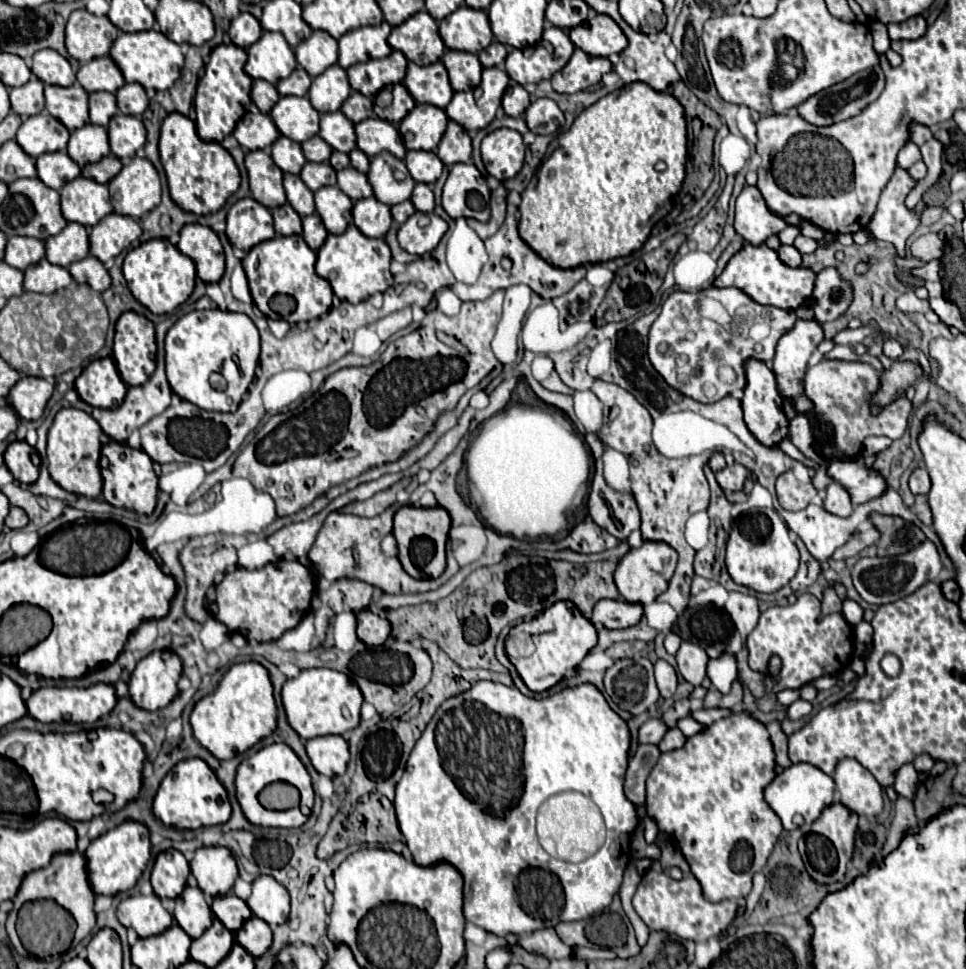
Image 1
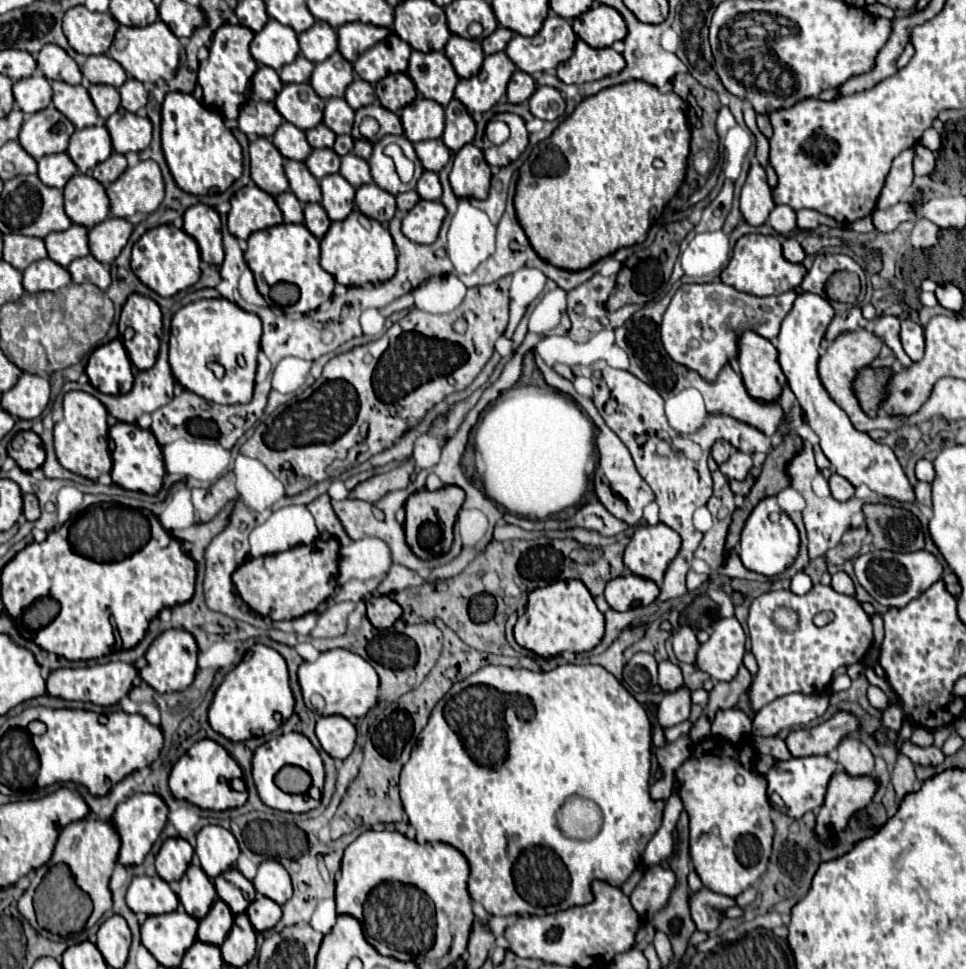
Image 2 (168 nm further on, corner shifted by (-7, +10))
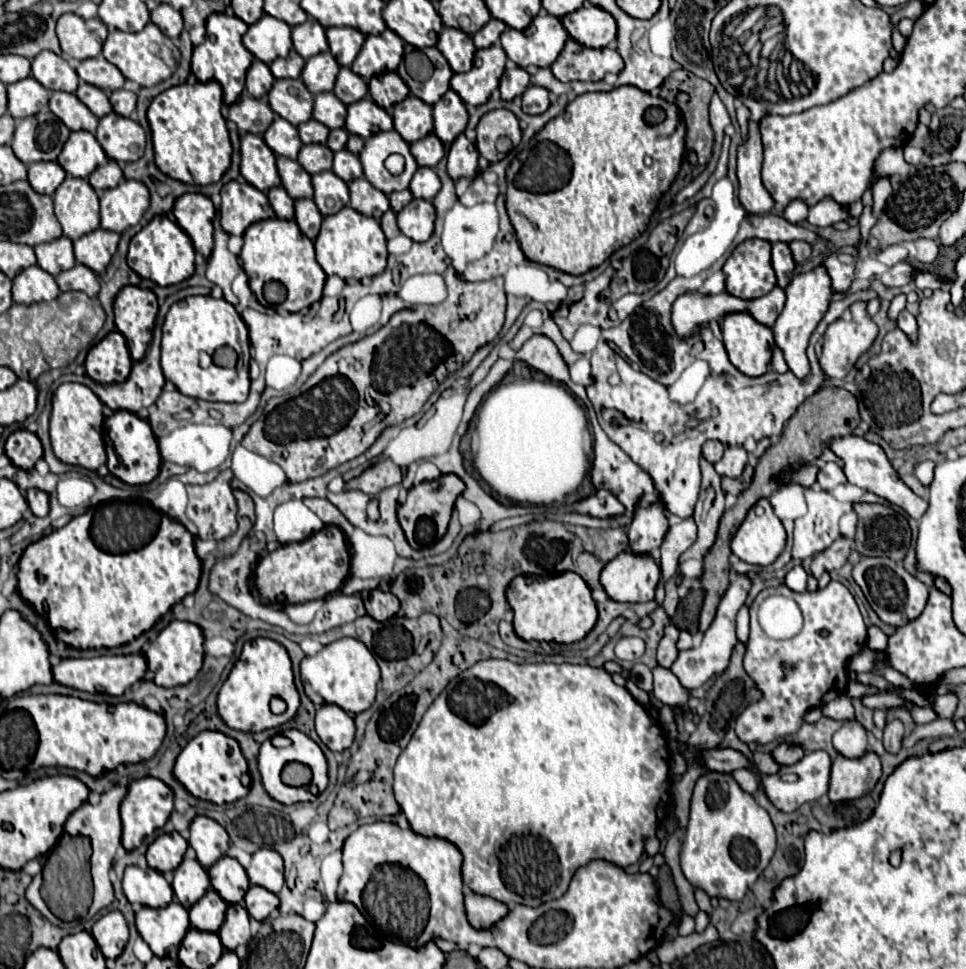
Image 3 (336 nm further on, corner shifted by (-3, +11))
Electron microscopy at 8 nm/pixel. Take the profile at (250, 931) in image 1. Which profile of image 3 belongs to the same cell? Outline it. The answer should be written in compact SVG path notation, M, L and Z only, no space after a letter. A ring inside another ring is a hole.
M251 886L247 890L243 902L245 902L247 912L259 922L267 920L279 908L279 898L273 892L269 892L267 888L261 888L261 886Z

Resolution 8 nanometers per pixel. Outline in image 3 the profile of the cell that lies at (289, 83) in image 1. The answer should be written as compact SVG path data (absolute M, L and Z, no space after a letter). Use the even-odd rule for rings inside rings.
M291 50L287 58L277 58L269 64L275 78L299 78L303 66L305 66L305 60L295 50Z

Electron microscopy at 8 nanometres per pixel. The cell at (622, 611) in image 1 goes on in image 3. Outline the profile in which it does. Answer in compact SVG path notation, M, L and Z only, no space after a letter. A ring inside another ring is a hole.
M621 552L601 572L601 584L609 598L617 602L649 602L655 596L661 578L655 558L637 556L635 552Z

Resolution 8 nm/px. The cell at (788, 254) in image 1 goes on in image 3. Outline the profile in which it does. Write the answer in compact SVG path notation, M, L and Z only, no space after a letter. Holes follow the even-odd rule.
M775 242L773 248L771 248L771 266L775 270L775 276L777 276L777 286L785 288L791 280L791 272L795 268L795 262L793 262L793 256L791 256L791 250L787 244L783 242Z

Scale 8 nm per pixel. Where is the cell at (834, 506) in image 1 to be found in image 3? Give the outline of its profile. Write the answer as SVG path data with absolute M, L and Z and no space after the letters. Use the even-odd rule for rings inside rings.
M827 462L827 464L821 466L821 470L817 474L817 482L819 482L819 486L823 490L833 490L837 484L845 484L847 478L845 478L845 474L843 474L839 464Z

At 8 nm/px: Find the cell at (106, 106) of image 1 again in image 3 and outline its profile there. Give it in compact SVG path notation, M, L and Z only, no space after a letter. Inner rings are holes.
M79 82L79 88L77 88L75 94L97 118L103 118L103 116L107 116L111 112L111 104L109 104L107 94L103 90L99 90L97 86Z

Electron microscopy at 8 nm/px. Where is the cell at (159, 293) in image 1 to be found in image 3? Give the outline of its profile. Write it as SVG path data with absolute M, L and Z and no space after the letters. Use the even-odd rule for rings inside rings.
M153 216L153 220L131 238L127 264L141 278L151 280L159 286L171 286L187 280L195 272L195 248L187 232L179 224L175 224L167 216Z

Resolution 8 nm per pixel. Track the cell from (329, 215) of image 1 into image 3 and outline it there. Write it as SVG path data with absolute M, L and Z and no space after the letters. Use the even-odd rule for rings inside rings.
M331 170L319 172L313 176L313 188L315 188L315 204L323 216L335 214L341 208L349 204L349 190L347 184L335 176Z

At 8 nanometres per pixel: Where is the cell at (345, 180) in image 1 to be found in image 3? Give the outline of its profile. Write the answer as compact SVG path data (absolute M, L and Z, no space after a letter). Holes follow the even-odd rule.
M349 150L335 152L333 172L335 172L341 180L345 180L347 184L353 182L355 178L361 178L361 176L363 176L363 168L361 168L361 162L359 162L359 156L357 156L357 154L351 154Z

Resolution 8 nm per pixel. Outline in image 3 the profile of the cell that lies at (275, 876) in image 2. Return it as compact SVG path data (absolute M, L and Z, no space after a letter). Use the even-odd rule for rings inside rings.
M261 848L251 856L251 864L247 868L247 876L251 884L263 886L275 894L279 894L283 886L283 858L273 848Z

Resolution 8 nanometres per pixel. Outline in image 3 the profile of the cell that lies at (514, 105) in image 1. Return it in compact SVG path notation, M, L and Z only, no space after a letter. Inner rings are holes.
M513 66L513 68L507 68L501 76L501 82L499 82L499 92L501 92L501 98L503 100L513 100L517 96L521 96L525 92L525 88L531 84L531 76L519 68L519 66Z

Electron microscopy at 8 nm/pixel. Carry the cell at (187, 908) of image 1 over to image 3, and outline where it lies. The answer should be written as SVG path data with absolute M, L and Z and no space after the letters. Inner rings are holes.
M183 860L175 868L175 878L173 878L173 890L179 902L185 908L191 908L209 888L209 876L207 870L197 862L197 860Z

